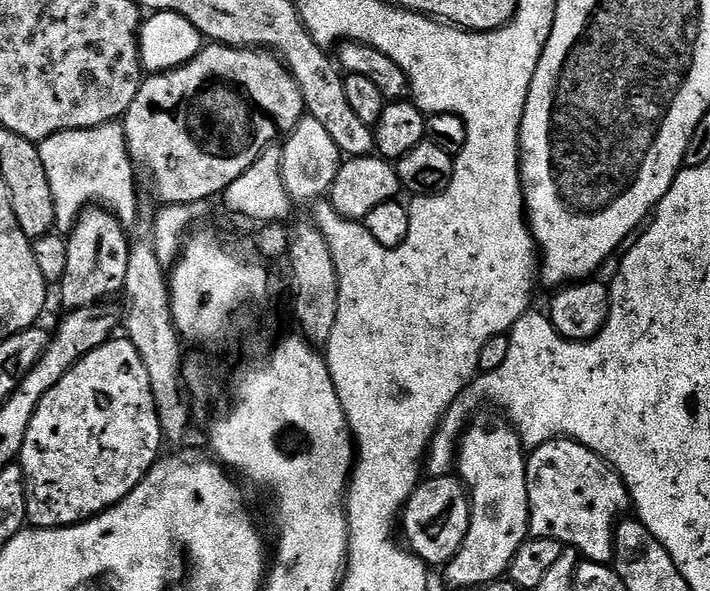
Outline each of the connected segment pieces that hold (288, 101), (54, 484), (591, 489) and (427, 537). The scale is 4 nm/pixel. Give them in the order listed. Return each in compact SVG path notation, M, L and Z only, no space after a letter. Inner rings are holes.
M209 43L201 47L200 53L190 62L186 62L177 68L171 68L169 72L154 72L145 75L140 82L138 94L134 94L134 102L130 102L130 110L126 110L122 117L122 125L125 132L125 144L131 156L132 163L137 169L152 172L152 188L160 199L161 205L194 203L199 200L211 201L212 196L219 197L228 189L230 182L238 178L238 174L245 172L260 157L265 148L275 145L281 138L287 137L298 126L298 122L306 115L304 99L294 82L292 75L288 73L279 56L258 48L231 48L228 44Z
M109 338L102 346L98 346L92 352L87 352L44 395L42 402L34 410L34 414L30 418L30 426L24 435L22 450L18 457L18 463L24 472L24 486L28 497L28 515L26 520L29 525L37 528L66 528L69 524L78 524L81 520L86 520L90 516L96 516L99 512L105 512L110 506L114 506L122 498L126 498L126 494L130 494L130 490L134 490L134 486L138 486L138 482L142 482L144 475L152 469L152 465L162 455L160 444L163 445L165 443L165 438L160 429L160 419L158 418L154 394L150 386L150 374L146 374L146 362L142 362L138 350L134 350L134 346L128 339L116 339Z
M563 438L558 440L548 440L542 446L531 449L530 455L526 460L528 466L528 473L526 474L526 482L528 483L528 530L532 536L538 538L550 538L557 540L559 544L563 544L570 548L575 548L577 553L584 560L593 560L599 564L611 565L613 563L613 552L615 550L615 532L619 522L625 515L624 511L629 511L630 501L628 498L628 491L624 485L624 480L619 476L614 469L606 463L598 454L591 452L586 446L582 446L576 440L565 440Z
M455 475L444 477L431 477L416 485L412 496L404 503L404 511L398 521L398 532L409 552L412 552L420 560L429 566L447 566L455 558L466 534L470 530L470 514L472 502L470 493L464 486L464 481Z

